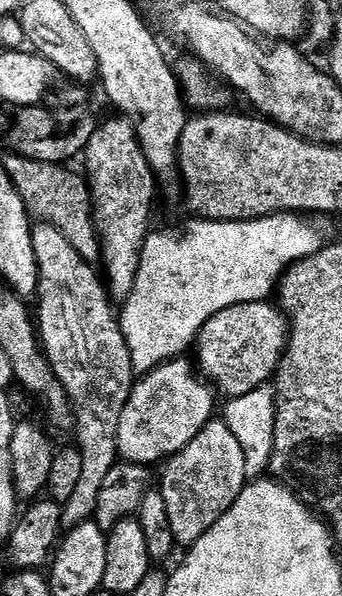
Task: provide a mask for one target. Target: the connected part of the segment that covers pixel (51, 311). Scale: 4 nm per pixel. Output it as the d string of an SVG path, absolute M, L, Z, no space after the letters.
M37 223L33 227L33 244L35 245L35 261L39 265L39 285L35 296L35 322L39 328L41 336L41 346L45 349L45 357L49 364L55 369L55 373L59 377L59 381L63 385L63 389L67 389L69 399L73 402L73 413L75 416L75 446L81 452L83 457L83 474L79 477L79 485L75 485L75 493L71 493L71 497L67 497L67 501L63 505L63 523L66 528L77 527L80 523L87 523L92 520L95 513L95 505L99 505L99 489L106 479L107 473L111 473L111 469L119 462L117 453L117 438L119 437L119 417L123 417L123 409L129 400L129 394L133 392L133 384L135 382L135 372L133 362L131 361L131 353L127 349L127 341L121 332L118 312L113 311L114 304L111 302L111 296L107 290L106 284L103 282L102 276L93 272L94 266L86 262L83 257L79 257L79 253L75 253L71 243L67 241L67 237L63 237L63 233L59 233L57 229L46 223Z

